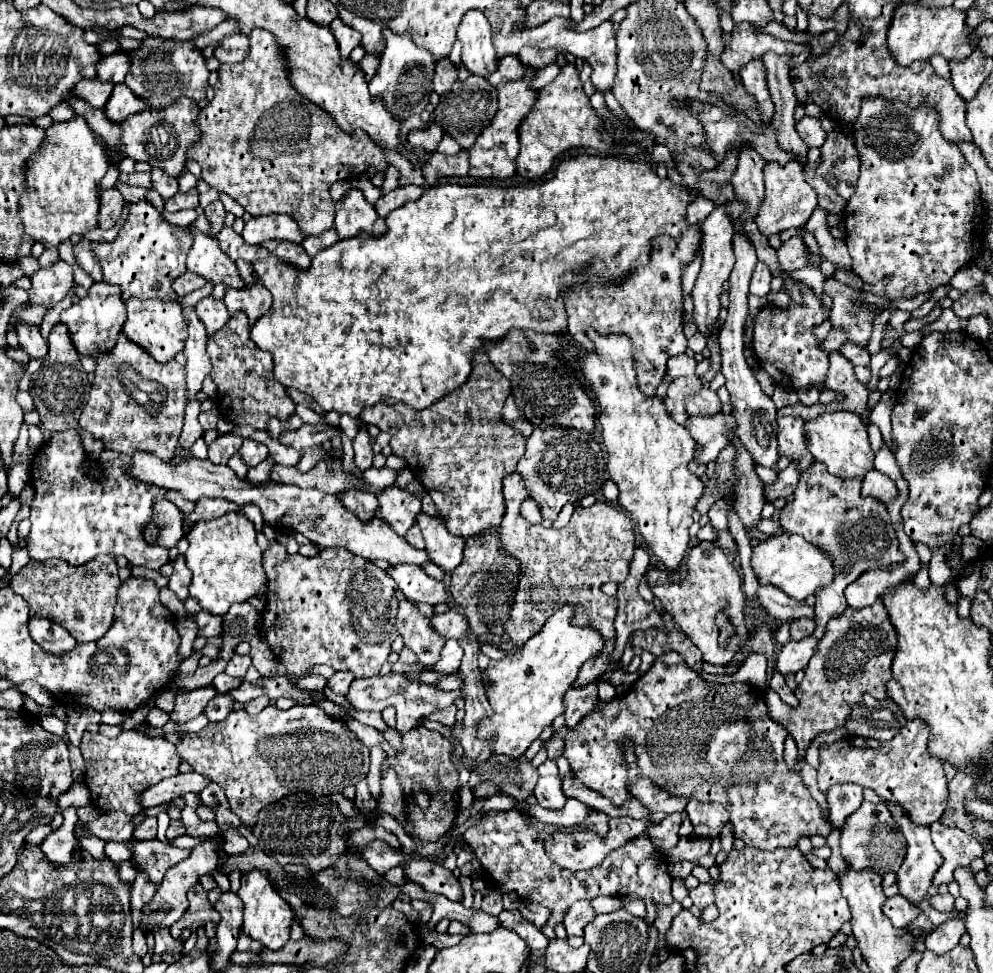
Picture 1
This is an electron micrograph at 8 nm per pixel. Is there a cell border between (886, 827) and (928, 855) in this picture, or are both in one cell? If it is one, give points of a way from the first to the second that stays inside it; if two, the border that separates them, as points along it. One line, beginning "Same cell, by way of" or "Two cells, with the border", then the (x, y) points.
Two cells, with the border (884, 801), (888, 810), (892, 813), (892, 818), (894, 818), (902, 834), (906, 837), (907, 842), (906, 857), (896, 873)

